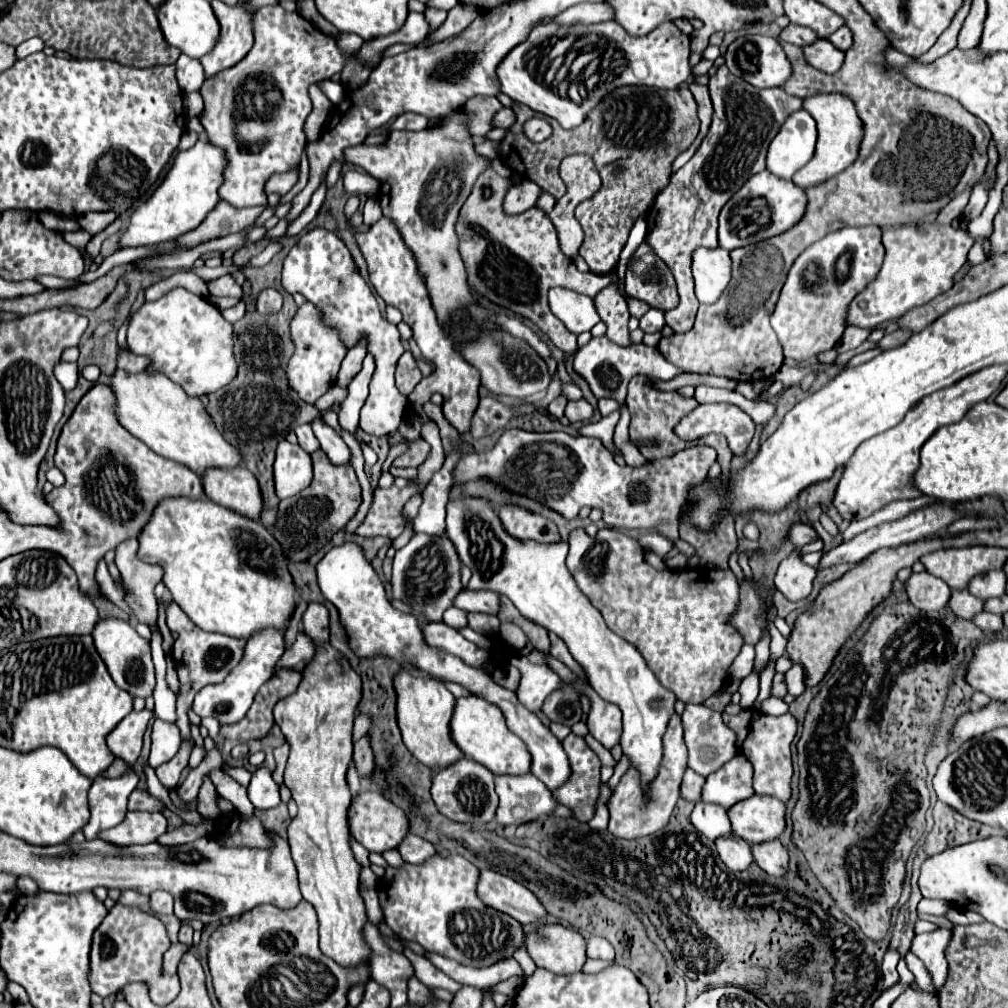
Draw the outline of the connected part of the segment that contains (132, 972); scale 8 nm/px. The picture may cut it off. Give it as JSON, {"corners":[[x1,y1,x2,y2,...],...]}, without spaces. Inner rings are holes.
{"corners":[[115,903,107,919,97,927,91,947,89,983,93,993,101,997,117,995,125,985,143,981,149,987,149,999,159,1006,166,1006,179,993,179,977,163,973,163,953,169,949,165,925,157,915,141,911,139,907]]}

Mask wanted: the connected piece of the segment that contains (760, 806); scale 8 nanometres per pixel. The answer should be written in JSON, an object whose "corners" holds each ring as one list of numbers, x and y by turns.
{"corners":[[751,795,729,811,731,829,747,843,777,839,785,829,785,803,767,795]]}

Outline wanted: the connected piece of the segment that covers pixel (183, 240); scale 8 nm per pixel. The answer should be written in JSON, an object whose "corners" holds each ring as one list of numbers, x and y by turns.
{"corners":[[221,201,217,207,203,219,203,223,195,229,185,233,183,237,175,239,175,243,181,249,193,249,199,243,211,241,215,237,225,237,229,233,239,233,241,229,253,225,257,217,263,213,265,207,247,207,247,209,235,209,229,203]]}

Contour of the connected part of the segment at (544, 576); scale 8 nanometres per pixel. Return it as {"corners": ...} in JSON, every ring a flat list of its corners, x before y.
{"corners":[[459,499,459,501,451,501,447,505,447,537,453,541,453,545,457,547,459,559,463,565,467,565,473,571,471,581,465,585,465,589,473,589,473,591,495,591,501,595,507,595,513,605,521,611,523,617,527,617,529,621,545,627,547,631,555,633,559,639,563,639,563,643,567,645,567,649,571,651,573,659,583,667,591,687,601,695,601,699,617,705,623,713,623,733,619,739,619,745,623,747,623,753,627,755,629,763,633,769,639,771,641,775,641,787,645,789,645,797,649,797,649,785,651,781,657,777,659,771,659,763,663,757,663,735,667,731,667,723,671,719,671,715,675,713,675,701,677,697,673,695,673,691,669,691,667,687,663,687,655,673,647,667,643,655,637,651,637,647,633,647,629,641,621,639,619,635,615,635,603,621,601,613,589,603,589,599,585,595,581,595,579,587,575,585,567,565,565,565,565,557,567,557,567,543,553,543,553,545,543,545,537,541,519,541,513,539,511,535,507,535,503,531,503,525,497,517,497,513,493,511,493,507,483,501,483,499]]}

